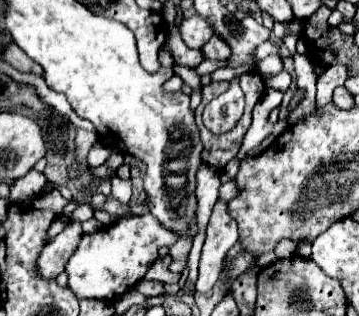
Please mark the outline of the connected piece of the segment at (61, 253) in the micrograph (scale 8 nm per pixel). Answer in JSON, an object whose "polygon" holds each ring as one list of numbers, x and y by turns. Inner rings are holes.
{"polygon":[[70,220,66,224,66,228,54,240,50,240,46,244,46,248,38,260,38,270,40,270,42,278,56,278,64,270,70,254,74,254,74,250,78,248,82,234,84,234,82,222]]}

